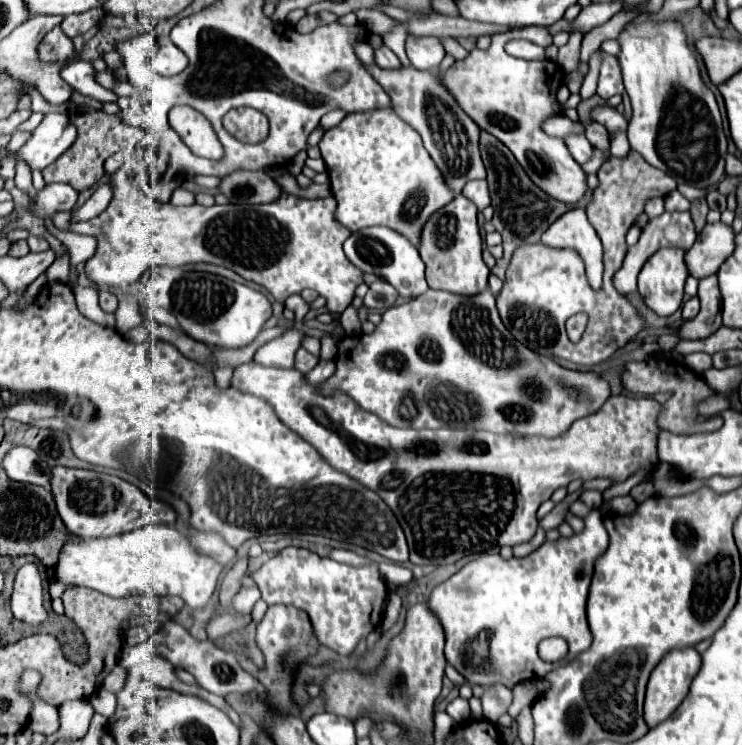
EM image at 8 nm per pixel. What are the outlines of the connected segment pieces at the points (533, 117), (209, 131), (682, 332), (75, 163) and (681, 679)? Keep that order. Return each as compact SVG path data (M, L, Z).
M531 26L525 30L497 34L493 36L493 42L487 50L471 50L465 60L455 62L447 72L439 76L439 80L445 88L449 88L449 94L455 98L461 110L471 120L475 120L481 130L497 136L497 140L501 140L513 152L517 162L529 172L529 178L543 192L561 202L577 204L587 190L585 172L571 158L563 140L547 136L541 128L547 118L563 112L556 94L565 82L565 72L559 64L553 62L527 62L509 56L503 46L513 38L523 38L539 46L551 44L551 34L547 28Z
M175 106L169 112L169 124L197 156L213 160L223 156L223 146L219 144L211 124L203 120L197 110L191 110L189 106Z
M717 276L703 278L699 282L699 300L701 300L701 312L683 322L681 328L675 334L663 334L659 336L659 346L663 350L673 350L677 342L681 340L701 340L711 336L721 328L721 294L717 286Z
M71 112L69 120L77 128L77 138L75 138L73 146L69 148L69 152L61 154L49 168L43 170L43 178L45 178L47 184L51 184L51 182L67 182L77 192L91 188L105 174L103 164L105 164L105 160L111 154L119 152L121 148L133 146L145 134L143 130L125 126L121 122L121 114L119 116L109 116L109 114L103 114L103 112L89 112L89 114L85 114L85 112Z
M685 648L685 650L673 650L669 652L651 672L649 684L647 684L647 696L645 696L645 722L649 728L655 728L657 724L661 724L663 720L667 720L677 706L685 700L687 692L689 692L689 682L695 678L695 674L699 672L701 666L701 656L695 648Z

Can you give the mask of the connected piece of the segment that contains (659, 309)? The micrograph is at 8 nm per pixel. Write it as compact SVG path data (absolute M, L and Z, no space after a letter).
M679 248L657 250L639 272L639 294L657 316L671 316L683 302L687 268Z

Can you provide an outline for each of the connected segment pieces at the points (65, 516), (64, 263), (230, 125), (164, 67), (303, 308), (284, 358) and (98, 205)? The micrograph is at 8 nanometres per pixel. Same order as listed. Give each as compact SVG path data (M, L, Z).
M55 466L51 468L51 494L67 530L79 538L115 536L147 524L175 524L175 510L159 500L149 500L137 486L109 474Z
M69 256L57 258L47 270L45 276L49 282L67 282L69 280Z
M235 108L223 116L223 128L241 142L257 144L267 138L267 118L253 108Z
M167 42L163 44L159 50L157 50L157 56L153 56L151 60L151 66L157 74L161 76L173 76L173 74L179 74L187 68L189 60L187 56L173 44L173 42Z
M289 296L285 300L285 306L295 312L295 322L303 322L305 314L309 312L309 304L301 296Z
M289 330L279 338L273 338L271 342L263 344L255 356L253 362L261 366L281 366L281 368L294 367L295 352L301 344L301 338L305 334L297 330Z
M109 184L99 186L99 188L93 192L93 196L91 196L79 210L75 210L75 212L71 214L71 222L91 220L91 218L99 216L99 214L107 208L109 198L111 198L111 188L109 188Z

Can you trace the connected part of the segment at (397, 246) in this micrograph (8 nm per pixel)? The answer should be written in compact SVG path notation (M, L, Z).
M371 226L371 228L363 228L359 232L353 232L345 240L343 250L345 250L345 256L359 270L387 280L393 288L397 288L399 296L403 296L403 298L421 296L423 292L429 290L429 286L425 282L425 264L417 252L417 248L413 248L413 244L405 236L401 236L399 232L395 232L391 228Z

